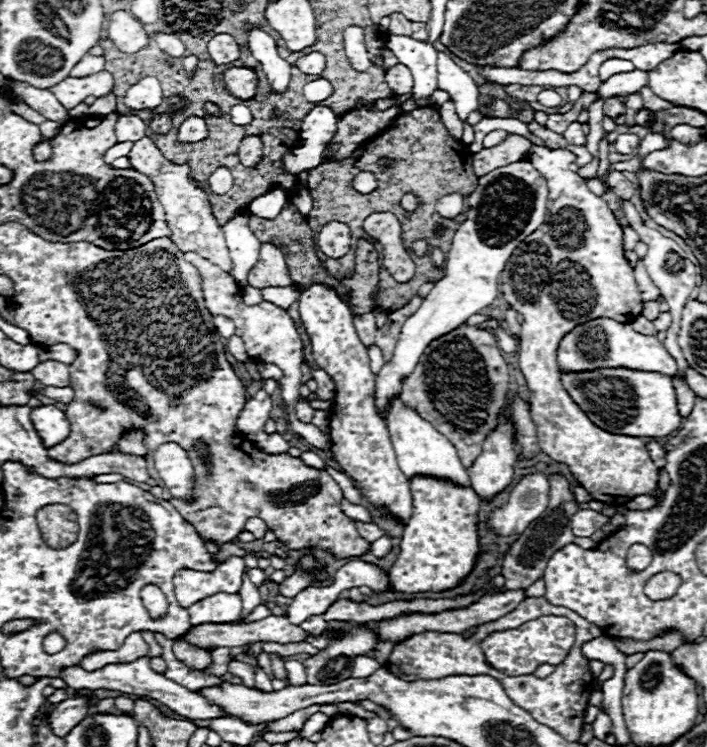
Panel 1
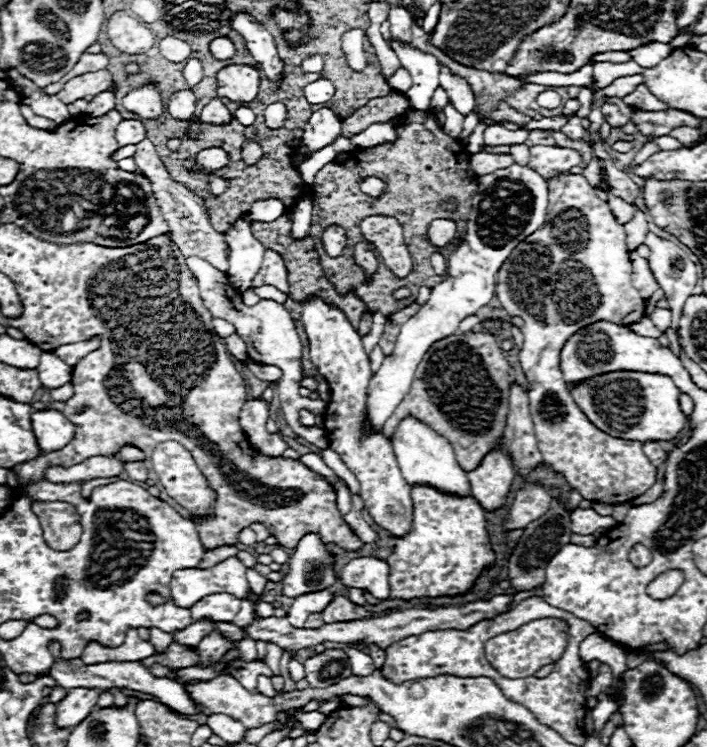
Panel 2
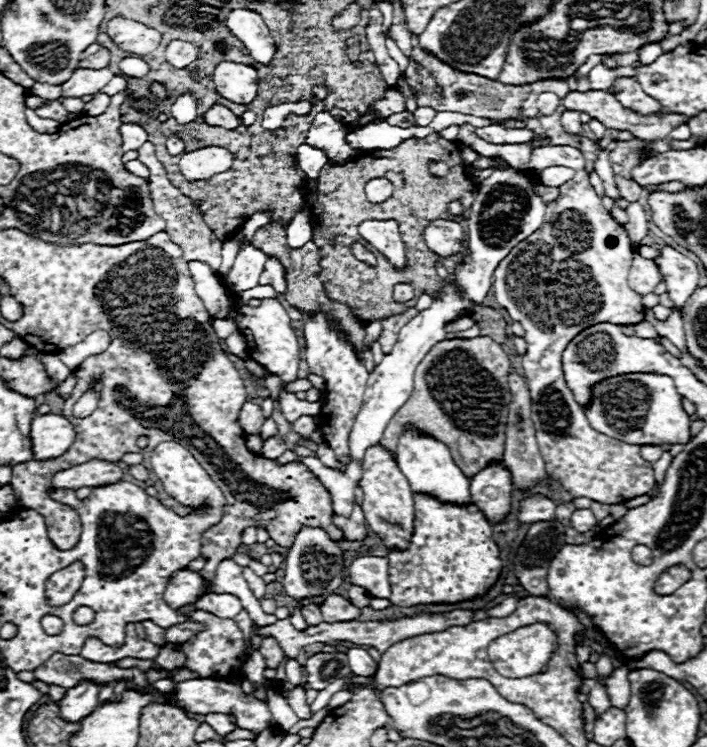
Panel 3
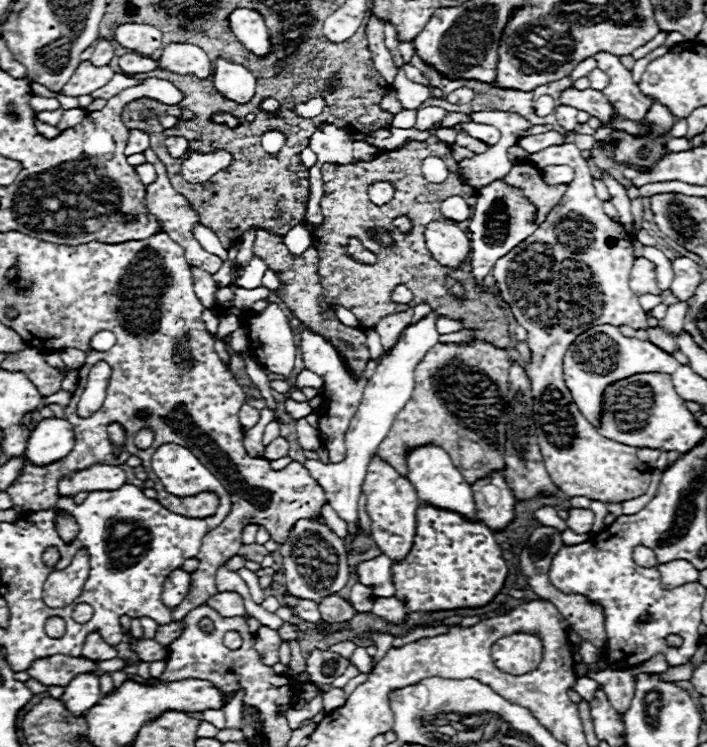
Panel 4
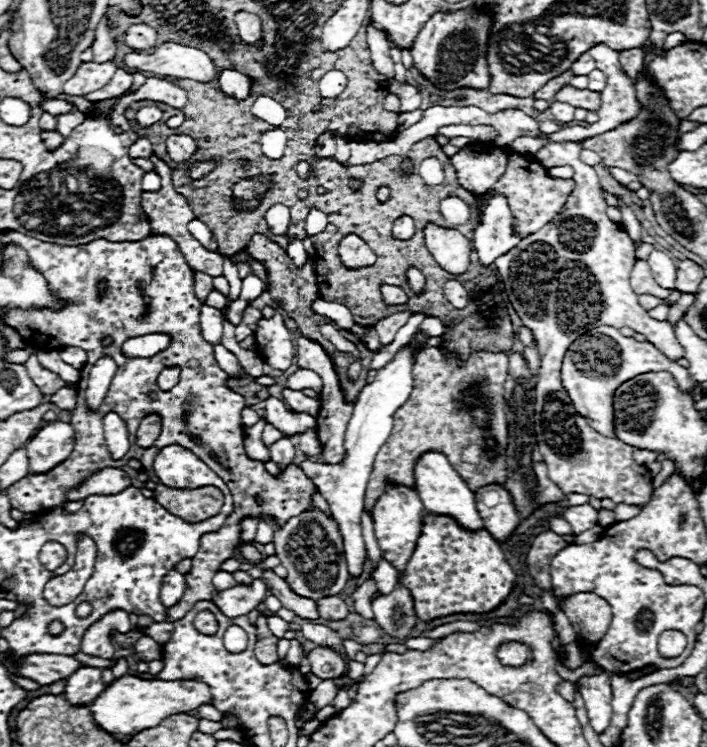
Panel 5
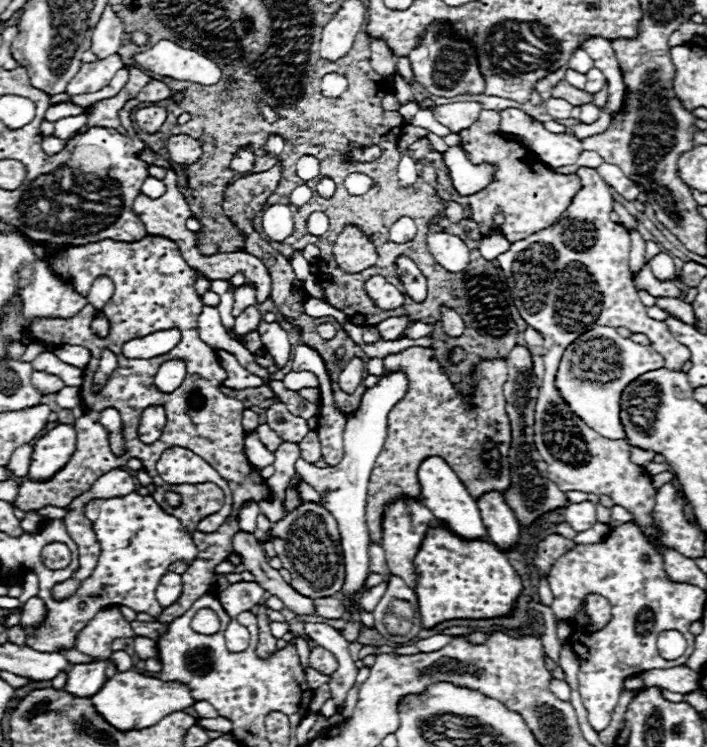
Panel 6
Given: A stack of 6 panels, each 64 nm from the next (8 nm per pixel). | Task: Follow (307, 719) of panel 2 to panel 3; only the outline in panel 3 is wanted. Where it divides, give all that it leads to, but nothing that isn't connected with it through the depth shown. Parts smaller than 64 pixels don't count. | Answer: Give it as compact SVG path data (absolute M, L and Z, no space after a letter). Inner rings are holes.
M296 686L287 696L287 703L300 719L309 719L312 713L305 699L305 690Z

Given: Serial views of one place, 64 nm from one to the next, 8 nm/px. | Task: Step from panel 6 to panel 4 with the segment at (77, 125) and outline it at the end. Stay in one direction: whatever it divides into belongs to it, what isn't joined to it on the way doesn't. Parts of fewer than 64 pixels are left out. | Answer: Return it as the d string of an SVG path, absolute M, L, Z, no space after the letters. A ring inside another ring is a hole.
M74 108L74 110L64 110L62 120L58 122L58 128L60 128L60 130L72 128L72 126L76 126L78 122L82 122L82 120L84 120L84 116L86 116L86 112L84 112L84 110L80 110L80 108Z

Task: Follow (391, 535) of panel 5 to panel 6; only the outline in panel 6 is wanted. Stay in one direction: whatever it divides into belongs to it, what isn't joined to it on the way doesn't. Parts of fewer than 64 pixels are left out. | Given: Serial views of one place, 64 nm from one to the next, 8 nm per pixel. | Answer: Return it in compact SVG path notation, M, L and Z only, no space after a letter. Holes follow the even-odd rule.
M416 498L396 500L396 502L388 502L384 506L384 512L382 512L382 534L384 534L382 536L382 548L386 552L386 562L388 562L390 572L400 576L410 586L414 586L414 580L416 580L416 572L412 568L414 556L416 556L416 552L418 552L418 548L422 544L426 528L432 522L434 522L432 512L428 512L428 508Z

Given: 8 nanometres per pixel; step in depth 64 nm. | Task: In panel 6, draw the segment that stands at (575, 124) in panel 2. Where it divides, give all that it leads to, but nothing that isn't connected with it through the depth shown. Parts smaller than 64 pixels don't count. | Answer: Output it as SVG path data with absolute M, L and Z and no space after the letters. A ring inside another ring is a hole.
M550 98L550 100L546 102L546 110L548 110L548 114L550 114L554 120L566 120L566 118L570 118L572 104L568 104L568 102L562 100L562 98Z

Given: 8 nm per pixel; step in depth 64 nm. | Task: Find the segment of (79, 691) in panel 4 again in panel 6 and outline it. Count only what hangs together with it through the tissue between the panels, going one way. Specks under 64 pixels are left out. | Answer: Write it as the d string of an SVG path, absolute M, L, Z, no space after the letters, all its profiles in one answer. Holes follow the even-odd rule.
M110 660L94 662L94 664L74 664L68 672L68 682L66 682L66 692L80 696L80 698L90 698L100 688L104 686L104 670L110 664Z

